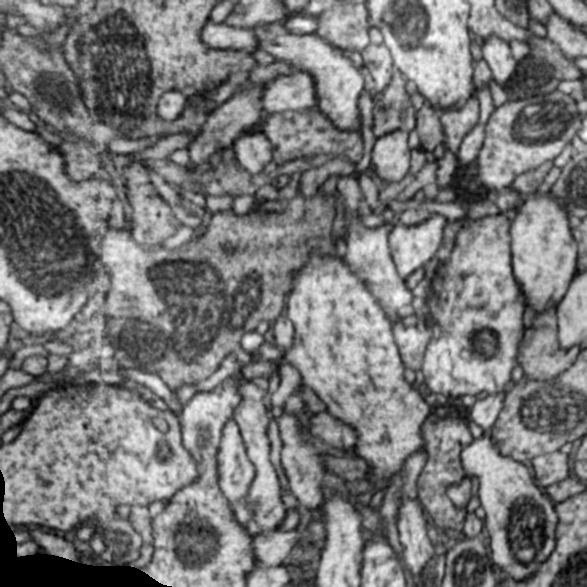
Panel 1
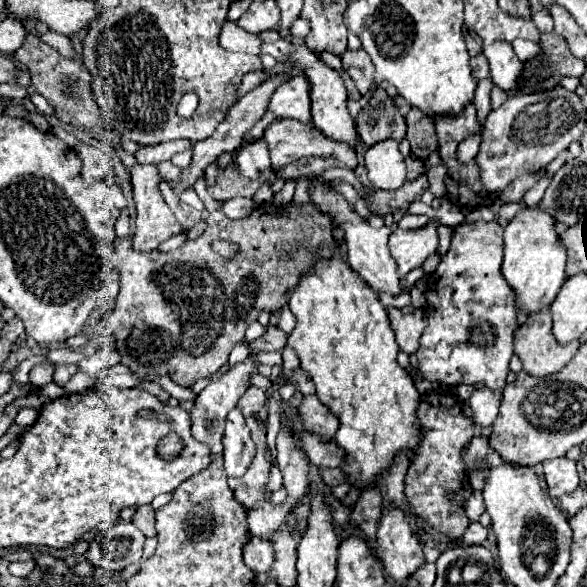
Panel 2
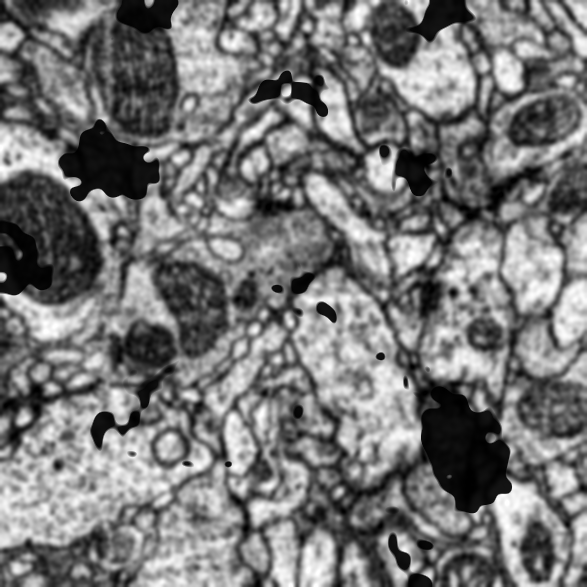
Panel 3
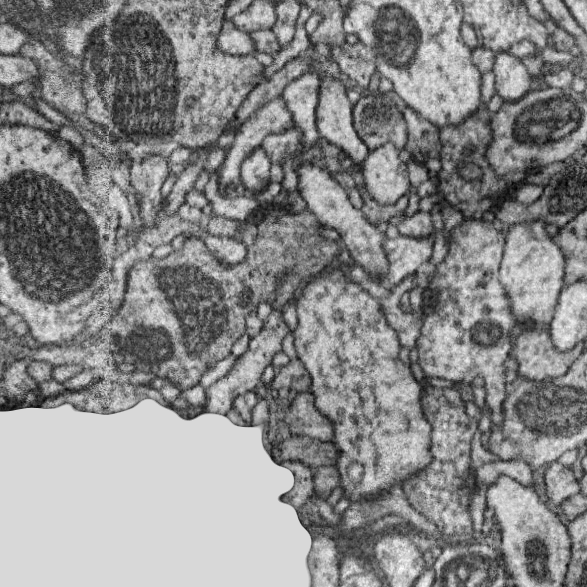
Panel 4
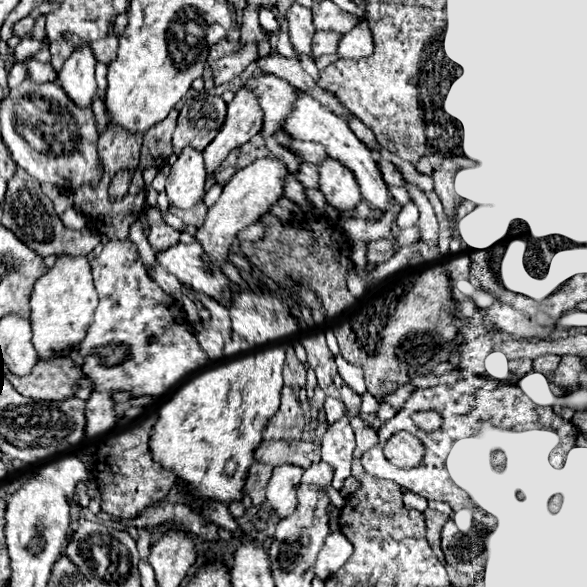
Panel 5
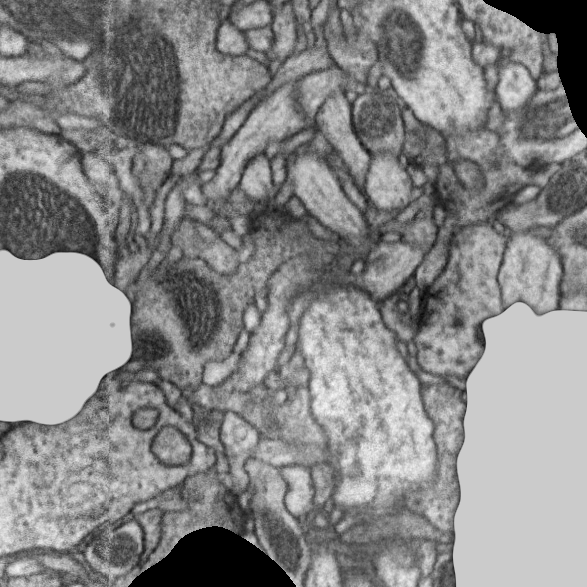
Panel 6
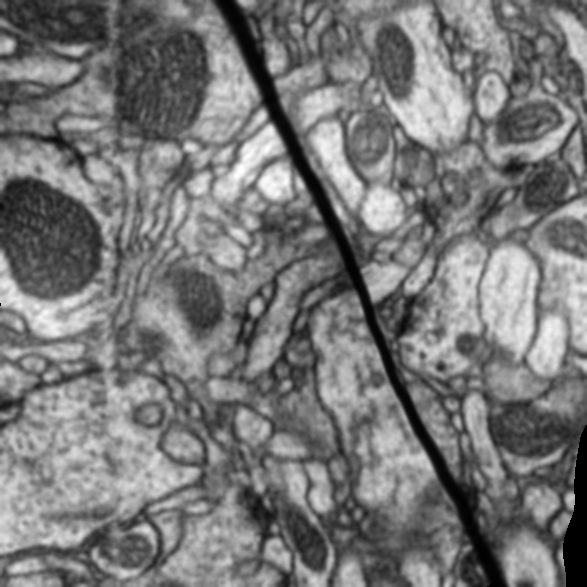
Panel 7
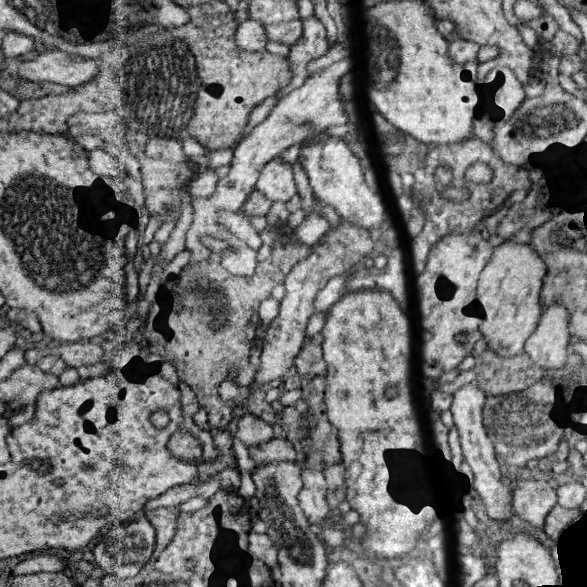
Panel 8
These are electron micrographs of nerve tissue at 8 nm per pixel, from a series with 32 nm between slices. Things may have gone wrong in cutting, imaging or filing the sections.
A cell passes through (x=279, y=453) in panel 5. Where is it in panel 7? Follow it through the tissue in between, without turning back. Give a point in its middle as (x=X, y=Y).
(x=285, y=446)

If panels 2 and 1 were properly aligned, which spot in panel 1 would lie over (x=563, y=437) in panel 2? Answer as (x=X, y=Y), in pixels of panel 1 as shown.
(x=556, y=437)

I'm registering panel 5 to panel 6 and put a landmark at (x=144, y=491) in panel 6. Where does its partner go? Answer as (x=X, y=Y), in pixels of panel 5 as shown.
(x=436, y=490)

